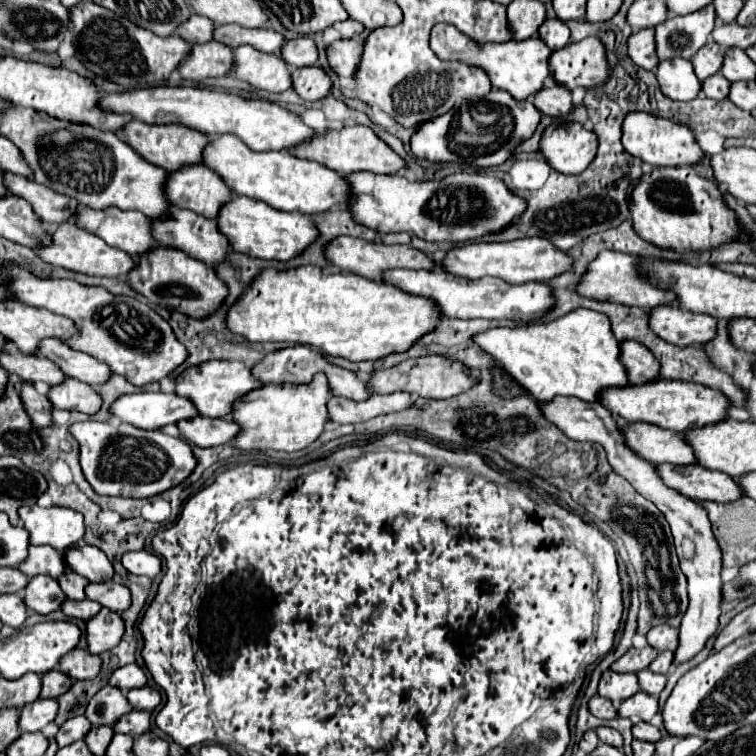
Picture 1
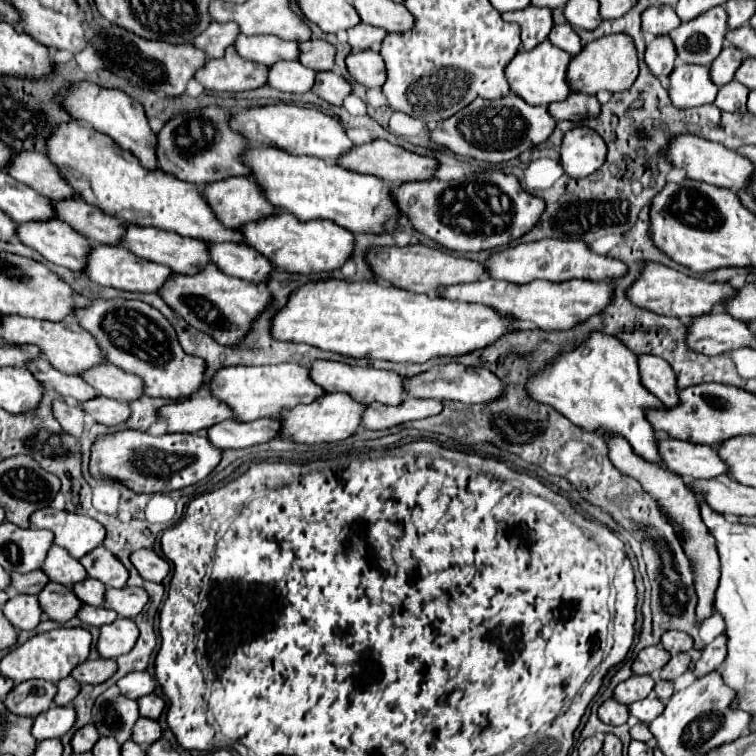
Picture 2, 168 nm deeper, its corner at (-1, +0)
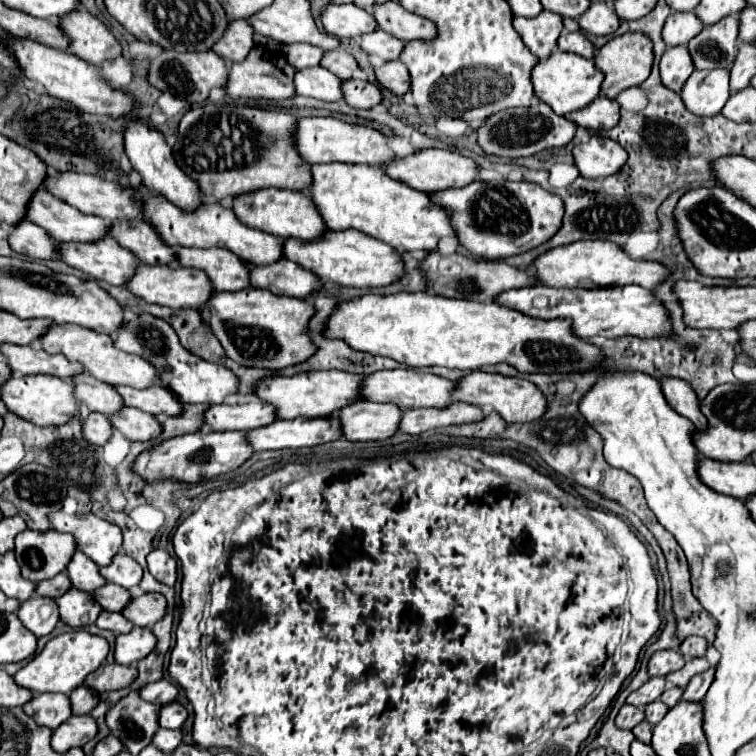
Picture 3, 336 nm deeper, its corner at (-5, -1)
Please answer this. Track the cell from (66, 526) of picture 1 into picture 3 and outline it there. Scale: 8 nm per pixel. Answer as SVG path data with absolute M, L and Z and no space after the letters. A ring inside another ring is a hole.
M49 514L51 528L57 532L69 532L75 538L77 550L89 556L97 566L107 566L115 552L121 550L119 526L97 518L95 514Z

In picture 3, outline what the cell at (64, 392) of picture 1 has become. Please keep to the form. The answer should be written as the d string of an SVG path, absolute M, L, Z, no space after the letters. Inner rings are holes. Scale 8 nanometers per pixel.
M123 406L121 410L117 410L115 414L109 416L109 422L113 428L117 428L127 440L151 440L151 438L157 438L161 434L161 426L159 422L139 410L139 408L129 408L129 406Z

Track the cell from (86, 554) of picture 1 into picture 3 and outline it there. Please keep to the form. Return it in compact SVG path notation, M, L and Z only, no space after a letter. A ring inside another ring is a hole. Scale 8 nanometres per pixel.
M115 554L111 564L107 566L101 566L99 568L101 576L111 582L111 584L119 584L123 588L131 588L131 586L137 586L141 582L141 576L143 576L143 570L141 566L127 554Z

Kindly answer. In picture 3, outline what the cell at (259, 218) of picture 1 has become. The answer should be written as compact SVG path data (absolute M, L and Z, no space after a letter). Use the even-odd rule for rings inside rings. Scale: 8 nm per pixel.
M325 230L319 238L311 242L303 242L299 238L287 238L283 244L283 256L299 264L301 268L313 272L315 276L329 282L337 282L341 286L379 288L403 276L403 260L397 250L391 250L391 246L387 246L385 242L379 242L355 230L345 230L345 232Z

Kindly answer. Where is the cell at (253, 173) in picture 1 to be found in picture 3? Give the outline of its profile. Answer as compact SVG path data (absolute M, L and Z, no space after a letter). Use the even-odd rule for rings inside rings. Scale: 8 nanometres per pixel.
M311 164L311 186L307 188L313 206L331 230L359 230L373 236L397 252L435 250L441 236L455 236L445 210L429 200L425 192L413 190L383 174L379 166L367 164Z

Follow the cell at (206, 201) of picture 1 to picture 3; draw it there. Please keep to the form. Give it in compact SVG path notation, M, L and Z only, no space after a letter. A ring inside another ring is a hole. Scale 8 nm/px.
M261 188L245 194L233 196L233 212L237 214L239 222L243 222L249 228L263 230L267 234L279 236L279 238L301 238L301 240L313 240L323 230L327 230L323 218L319 218L319 212L315 206L311 206L311 198L303 192L295 190L281 190L281 188Z

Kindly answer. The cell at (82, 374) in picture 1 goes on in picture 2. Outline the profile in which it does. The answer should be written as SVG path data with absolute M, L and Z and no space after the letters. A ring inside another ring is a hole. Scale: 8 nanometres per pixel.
M111 363L89 369L87 373L83 373L83 379L91 387L95 387L99 395L109 397L109 399L131 403L145 395L143 379L139 379L137 375L127 373Z

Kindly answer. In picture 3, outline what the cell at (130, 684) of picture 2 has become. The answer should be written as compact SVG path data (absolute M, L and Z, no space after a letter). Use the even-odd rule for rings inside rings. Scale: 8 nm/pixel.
M157 680L139 690L139 696L147 702L163 706L165 702L173 702L177 698L177 688L167 680Z

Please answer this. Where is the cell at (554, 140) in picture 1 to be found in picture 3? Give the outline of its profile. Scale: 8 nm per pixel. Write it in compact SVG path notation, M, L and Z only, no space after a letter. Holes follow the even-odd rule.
M595 134L585 144L575 144L573 148L575 166L585 178L605 178L621 170L627 160L627 152L611 138Z

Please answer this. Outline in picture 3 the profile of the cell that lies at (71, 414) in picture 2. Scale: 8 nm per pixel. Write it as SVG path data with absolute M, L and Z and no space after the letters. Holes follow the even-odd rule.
M91 412L87 418L81 420L81 432L87 442L91 442L95 446L103 446L111 436L109 418L99 412Z

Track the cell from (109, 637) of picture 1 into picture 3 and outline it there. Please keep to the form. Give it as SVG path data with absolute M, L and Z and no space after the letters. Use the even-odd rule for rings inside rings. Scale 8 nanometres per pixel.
M133 628L129 634L119 634L115 638L115 662L131 664L147 656L155 648L155 636L149 628Z

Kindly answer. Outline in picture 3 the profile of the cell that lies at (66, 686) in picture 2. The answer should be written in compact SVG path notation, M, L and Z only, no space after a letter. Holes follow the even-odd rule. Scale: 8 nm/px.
M77 686L69 698L71 698L71 710L77 716L89 714L91 708L99 702L99 694L87 686Z

